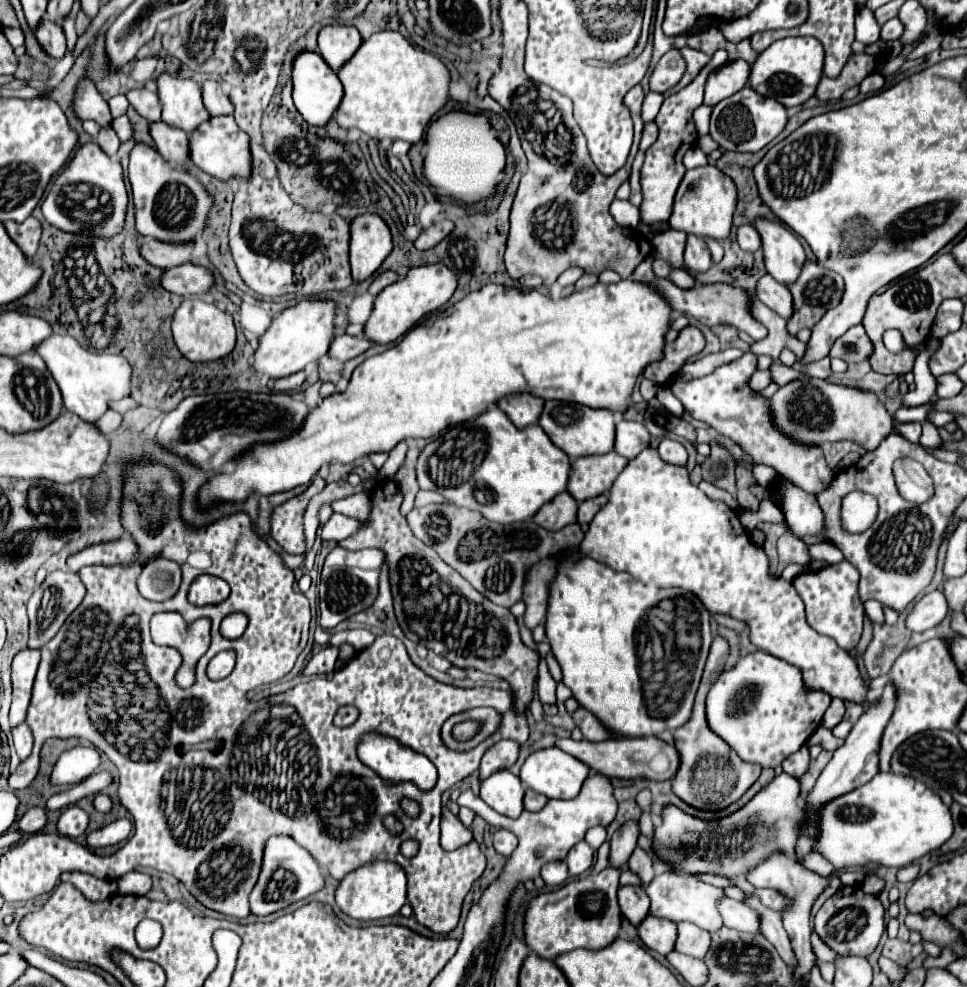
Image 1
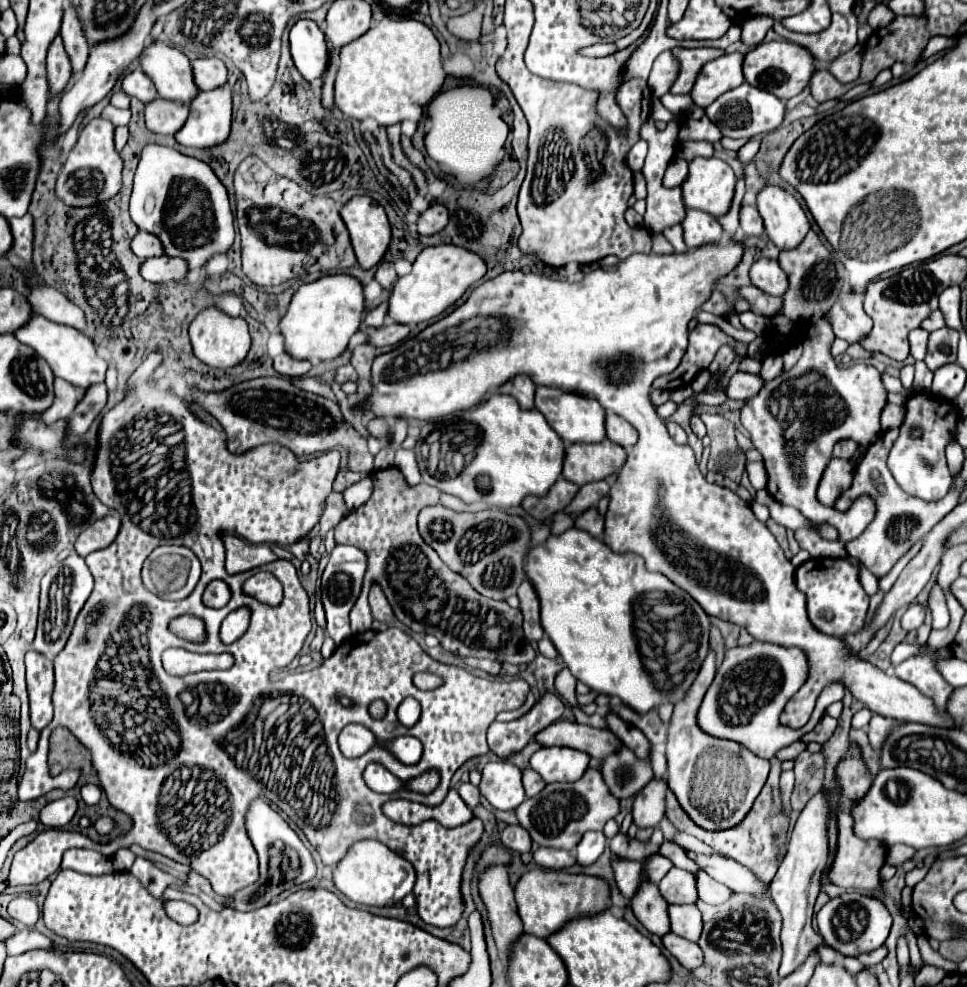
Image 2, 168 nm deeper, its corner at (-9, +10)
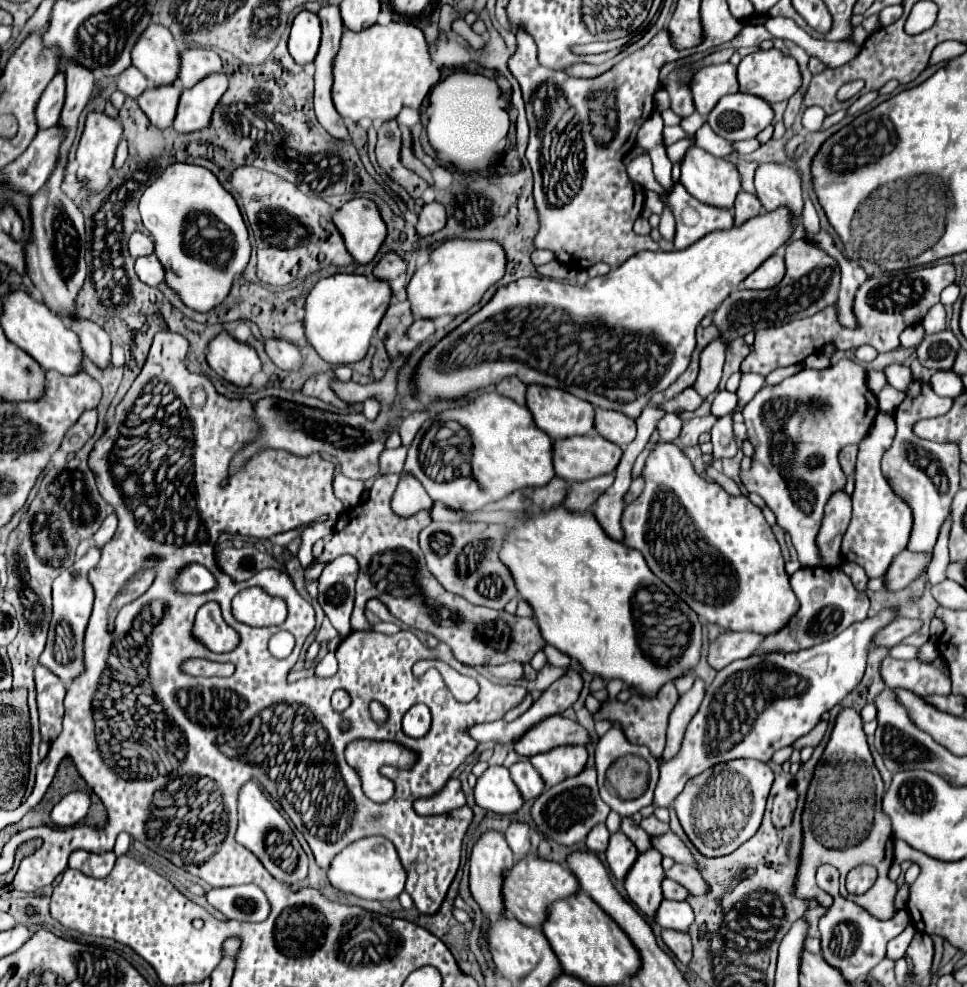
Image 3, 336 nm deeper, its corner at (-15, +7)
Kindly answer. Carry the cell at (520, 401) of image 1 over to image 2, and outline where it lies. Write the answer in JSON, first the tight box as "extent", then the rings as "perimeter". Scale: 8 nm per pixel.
{"extent":[496,374,536,410],"perimeter":[[[518,374],[516,378],[502,384],[496,392],[514,396],[522,410],[530,410],[530,408],[534,408],[534,390],[536,390],[534,382],[526,374]]]}

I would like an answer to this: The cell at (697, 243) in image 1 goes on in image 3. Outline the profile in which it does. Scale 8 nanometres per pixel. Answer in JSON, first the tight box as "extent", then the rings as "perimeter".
{"extent":[668,183,734,249],"perimeter":[[[676,183],[674,191],[668,195],[668,205],[676,217],[676,249],[686,249],[704,235],[718,229],[730,229],[734,225],[732,211],[696,201],[680,183]]]}

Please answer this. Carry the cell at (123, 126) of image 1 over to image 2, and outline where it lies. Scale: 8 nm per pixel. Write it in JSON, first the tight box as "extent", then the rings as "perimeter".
{"extent":[102,106,130,126],"perimeter":[[[106,106],[102,110],[102,118],[110,120],[114,126],[128,126],[130,110],[120,110],[120,108],[114,108],[114,106]]]}

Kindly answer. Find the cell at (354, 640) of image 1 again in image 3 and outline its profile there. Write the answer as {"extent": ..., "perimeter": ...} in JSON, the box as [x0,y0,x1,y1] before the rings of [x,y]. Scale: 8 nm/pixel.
{"extent":[314,653,338,679],"perimeter":[[[328,653],[328,655],[318,663],[318,667],[314,669],[314,675],[320,677],[320,679],[326,679],[326,677],[336,675],[336,671],[338,671],[338,661],[336,661],[334,653]]]}

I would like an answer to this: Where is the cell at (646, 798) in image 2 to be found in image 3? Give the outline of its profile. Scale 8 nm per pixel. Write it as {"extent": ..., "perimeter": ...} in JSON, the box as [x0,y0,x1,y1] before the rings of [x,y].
{"extent":[654,609,896,807],"perimeter":[[[884,609],[876,617],[868,617],[856,625],[850,625],[834,639],[814,645],[812,649],[804,649],[798,653],[770,653],[762,657],[752,655],[748,659],[734,661],[722,671],[718,671],[712,685],[706,689],[706,697],[698,713],[692,717],[686,729],[678,755],[660,765],[660,781],[654,793],[654,807],[670,807],[670,803],[678,797],[684,785],[692,777],[704,773],[704,769],[732,759],[756,759],[766,763],[770,761],[774,751],[792,745],[798,737],[812,731],[812,727],[820,721],[820,715],[830,711],[860,683],[866,669],[866,655],[872,645],[872,637],[894,617],[896,613],[892,609]]]}

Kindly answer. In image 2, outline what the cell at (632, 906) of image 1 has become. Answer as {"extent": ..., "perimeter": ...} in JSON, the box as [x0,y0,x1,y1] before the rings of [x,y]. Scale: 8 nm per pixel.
{"extent":[612,860,642,900],"perimeter":[[[612,860],[612,868],[620,892],[630,900],[638,892],[638,884],[642,882],[642,864],[630,860]]]}

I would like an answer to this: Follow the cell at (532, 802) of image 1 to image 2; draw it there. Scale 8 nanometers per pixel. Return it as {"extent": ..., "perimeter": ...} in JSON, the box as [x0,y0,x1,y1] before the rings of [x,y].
{"extent":[524,768,546,798],"perimeter":[[[526,768],[524,770],[524,790],[526,790],[526,796],[528,798],[532,798],[538,792],[542,792],[544,786],[546,786],[546,782],[540,778],[538,772],[534,772],[532,768]]]}

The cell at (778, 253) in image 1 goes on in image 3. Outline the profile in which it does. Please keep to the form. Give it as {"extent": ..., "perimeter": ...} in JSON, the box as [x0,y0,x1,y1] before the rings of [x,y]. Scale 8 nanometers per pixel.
{"extent":[754,163,802,217],"perimeter":[[[762,163],[756,169],[754,185],[756,197],[766,211],[784,205],[796,217],[802,215],[802,181],[794,167],[786,163]]]}

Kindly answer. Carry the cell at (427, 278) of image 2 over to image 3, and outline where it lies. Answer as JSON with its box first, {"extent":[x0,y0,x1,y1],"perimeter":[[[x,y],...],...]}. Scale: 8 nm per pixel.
{"extent":[408,239,506,319],"perimeter":[[[448,239],[432,251],[430,261],[416,269],[408,283],[408,301],[416,319],[460,315],[474,307],[482,295],[506,273],[506,253],[498,241]]]}

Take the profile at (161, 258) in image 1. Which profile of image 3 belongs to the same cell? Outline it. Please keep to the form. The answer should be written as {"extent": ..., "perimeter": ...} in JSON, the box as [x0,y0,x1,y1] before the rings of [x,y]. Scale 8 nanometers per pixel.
{"extent":[130,231,154,257],"perimeter":[[[134,231],[130,235],[130,255],[132,257],[140,257],[140,255],[150,255],[154,251],[154,243],[152,239],[146,235],[146,233],[140,233],[140,231]]]}

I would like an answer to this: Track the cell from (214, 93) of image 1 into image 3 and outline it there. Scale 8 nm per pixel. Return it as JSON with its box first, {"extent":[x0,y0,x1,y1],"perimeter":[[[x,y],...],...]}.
{"extent":[180,49,222,87],"perimeter":[[[182,49],[180,51],[180,77],[182,87],[192,87],[196,81],[210,73],[220,73],[222,61],[210,49]]]}

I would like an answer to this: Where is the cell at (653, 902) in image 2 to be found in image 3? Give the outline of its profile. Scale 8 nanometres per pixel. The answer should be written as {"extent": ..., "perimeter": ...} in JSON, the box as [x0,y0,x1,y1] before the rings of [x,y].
{"extent":[624,849,662,917],"perimeter":[[[656,849],[638,853],[634,867],[626,873],[626,879],[624,879],[628,899],[648,917],[654,917],[656,909],[662,903],[662,889],[660,889],[662,865],[660,861],[662,861],[662,855]]]}

